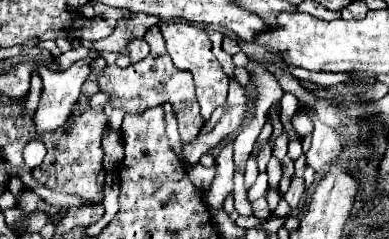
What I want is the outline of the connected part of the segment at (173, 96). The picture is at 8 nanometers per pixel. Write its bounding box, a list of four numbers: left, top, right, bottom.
[99,26,197,114]

